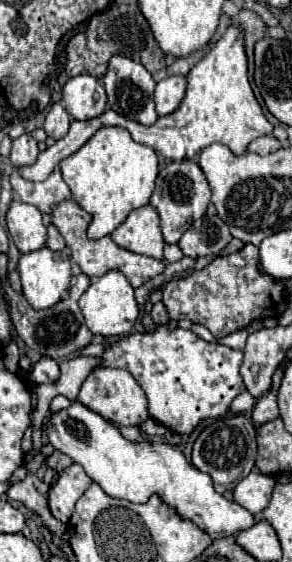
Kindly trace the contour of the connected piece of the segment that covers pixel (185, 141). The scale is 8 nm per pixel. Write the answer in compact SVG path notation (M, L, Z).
M229 25L225 29L225 33L221 35L221 39L189 71L187 95L183 97L183 101L175 109L175 113L159 117L151 127L143 127L137 121L125 119L123 115L119 115L111 109L107 109L103 115L89 119L89 121L73 121L69 133L63 139L55 141L55 145L47 147L43 153L39 153L39 159L35 161L35 165L21 167L19 173L29 181L47 179L47 175L65 157L79 151L95 135L95 131L99 131L99 127L123 127L131 133L131 137L137 143L143 143L143 145L159 151L163 157L175 159L175 161L191 159L211 143L223 143L233 153L241 155L253 139L257 139L261 135L269 135L273 131L273 125L263 115L263 109L261 109L259 101L255 99L255 93L249 83L243 29L239 25Z

